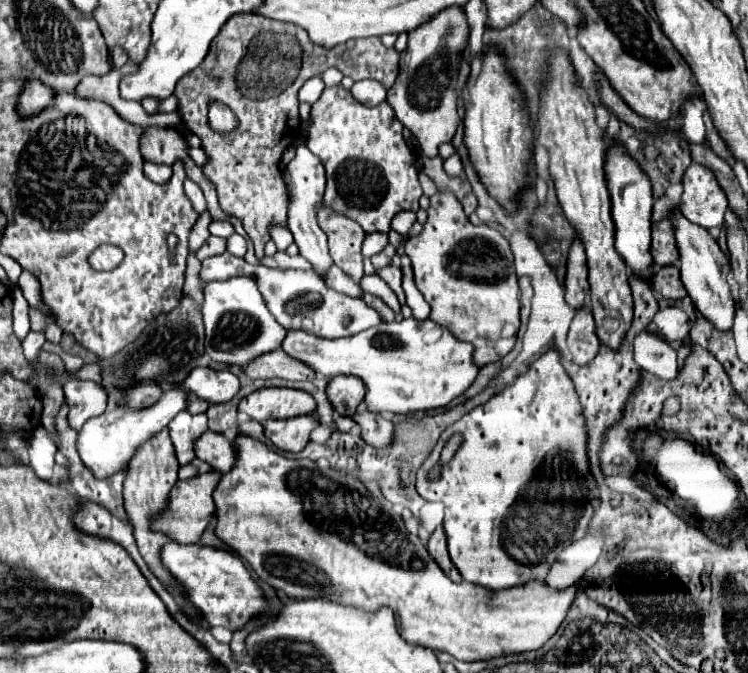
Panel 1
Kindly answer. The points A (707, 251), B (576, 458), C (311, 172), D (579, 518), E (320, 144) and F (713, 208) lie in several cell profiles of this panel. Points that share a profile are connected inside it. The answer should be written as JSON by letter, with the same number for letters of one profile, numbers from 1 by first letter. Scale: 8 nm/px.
{"A":1,"B":2,"C":3,"D":2,"E":4,"F":5}

